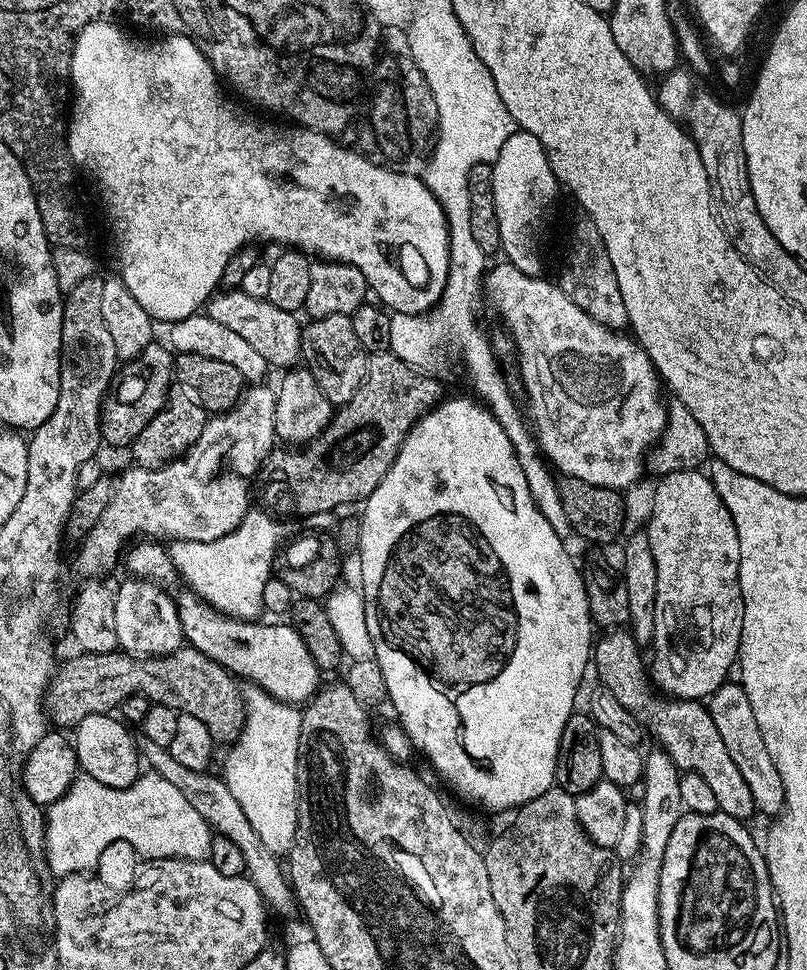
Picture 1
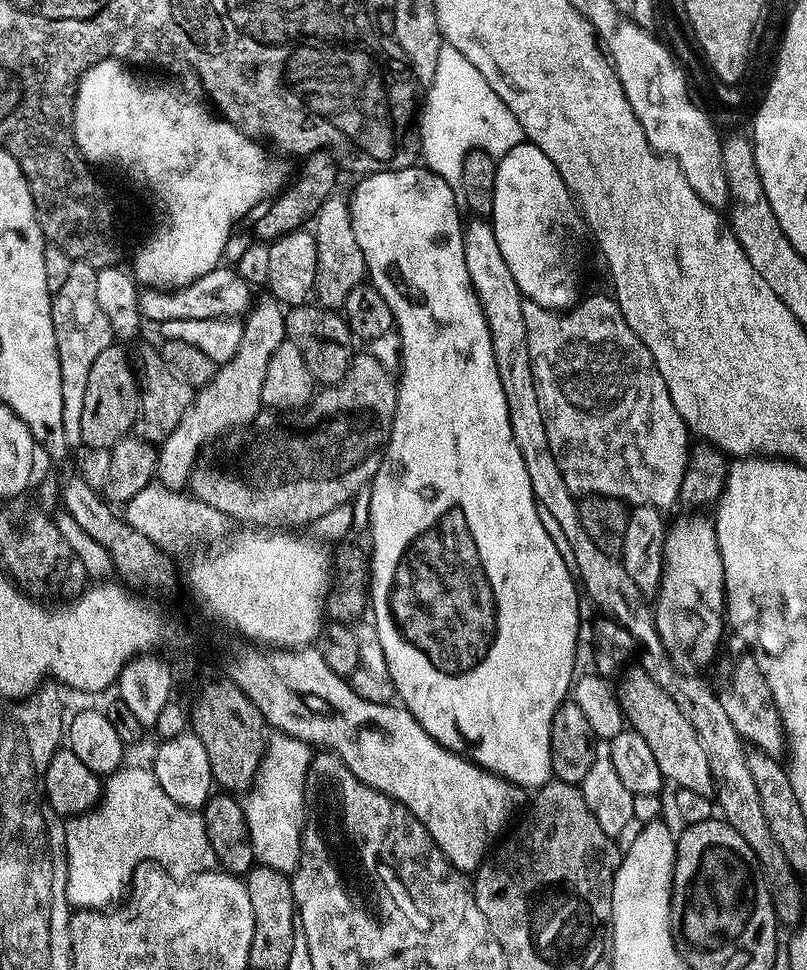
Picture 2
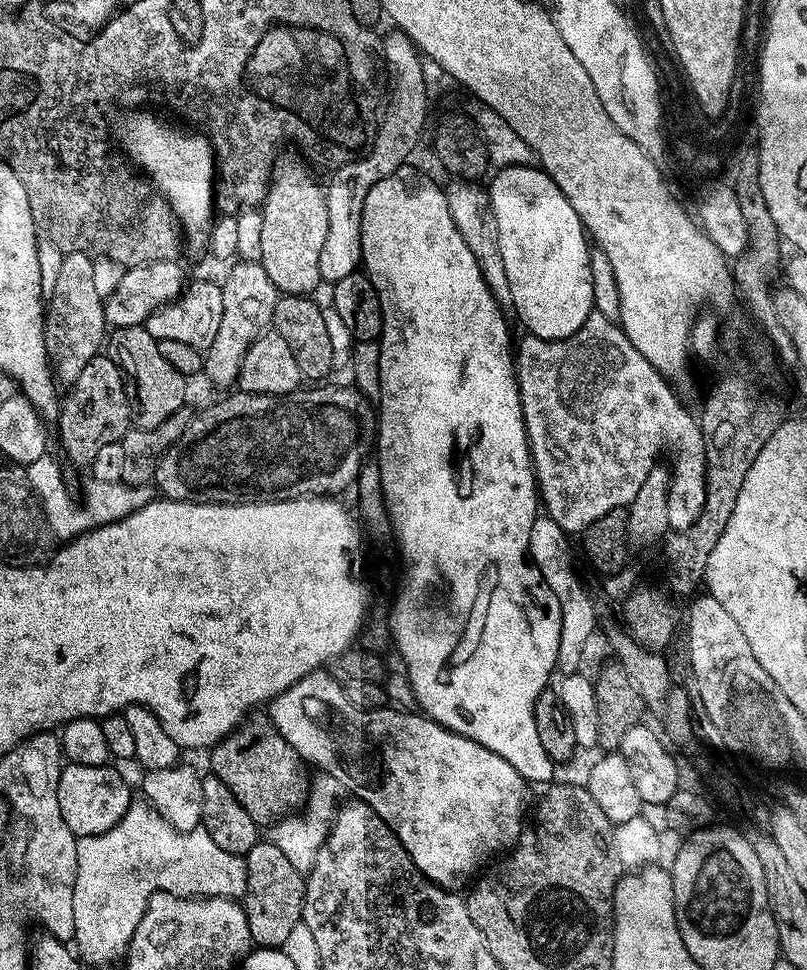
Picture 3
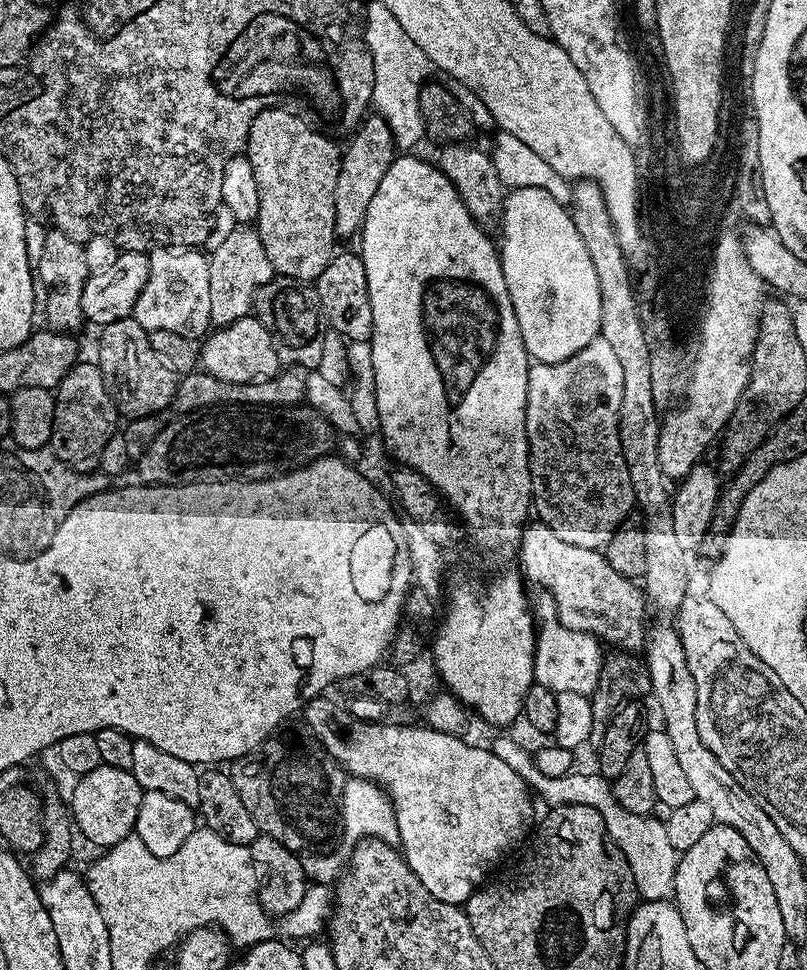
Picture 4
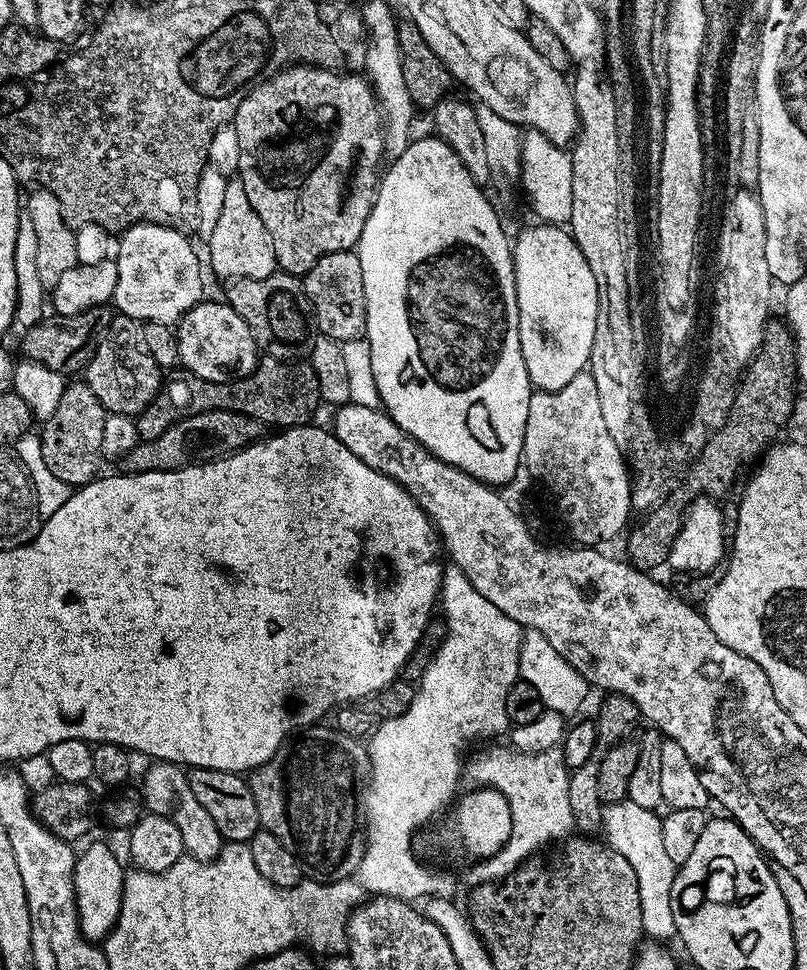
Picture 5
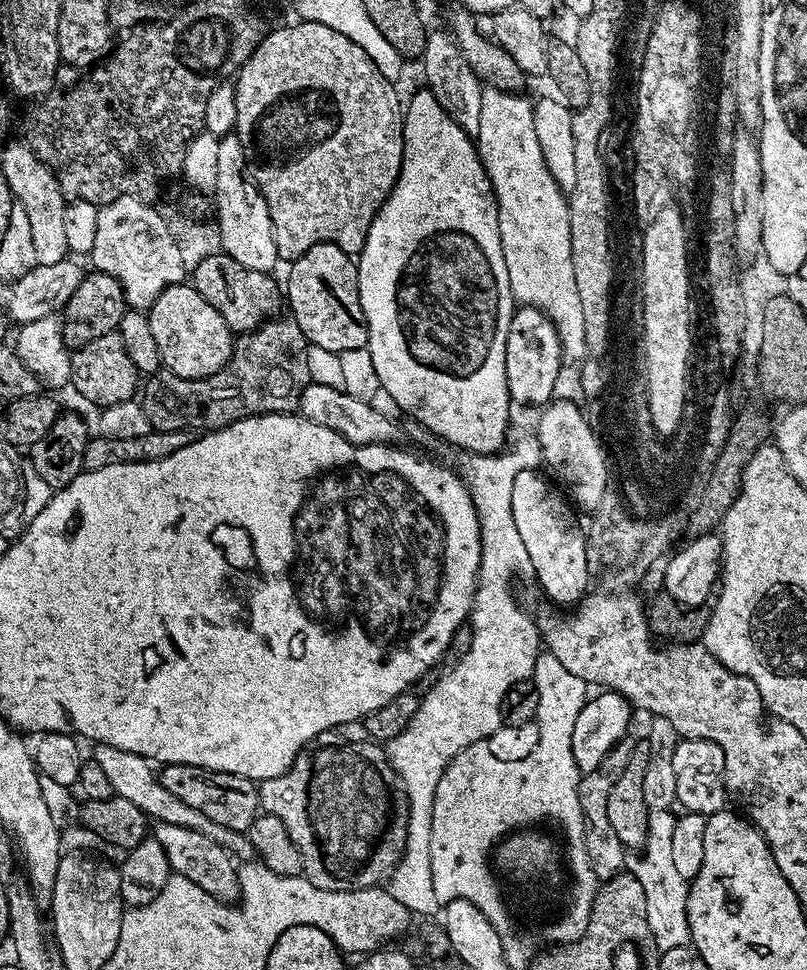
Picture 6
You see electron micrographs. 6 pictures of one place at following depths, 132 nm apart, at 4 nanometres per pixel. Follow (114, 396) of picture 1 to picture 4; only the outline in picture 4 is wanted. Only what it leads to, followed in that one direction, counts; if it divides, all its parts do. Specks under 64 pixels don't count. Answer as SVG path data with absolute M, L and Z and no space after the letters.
M77 362L54 390L54 426L50 447L66 466L79 472L94 472L100 467L102 450L112 436L117 435L118 413L116 404L95 363Z

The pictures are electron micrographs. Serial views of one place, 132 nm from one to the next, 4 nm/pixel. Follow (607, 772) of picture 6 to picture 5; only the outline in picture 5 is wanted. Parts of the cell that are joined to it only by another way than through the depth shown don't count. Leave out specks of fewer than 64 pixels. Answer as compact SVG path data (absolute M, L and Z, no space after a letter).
M608 694L603 698L605 700L600 704L600 713L594 717L596 726L594 754L590 754L588 761L575 768L568 778L570 782L570 814L575 831L580 834L596 834L603 829L606 805L602 803L598 794L598 770L602 770L602 758L606 758L606 754L615 744L629 739L633 735L632 727L638 722L641 723L642 720L638 706L630 698L619 694Z

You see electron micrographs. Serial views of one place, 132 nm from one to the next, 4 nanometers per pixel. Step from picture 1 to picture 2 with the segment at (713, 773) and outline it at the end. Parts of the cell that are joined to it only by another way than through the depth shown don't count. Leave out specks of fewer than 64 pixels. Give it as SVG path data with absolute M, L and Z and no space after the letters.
M629 666L619 677L618 699L624 719L631 731L642 734L646 746L654 753L654 762L658 762L658 770L664 775L665 781L676 788L694 790L694 794L711 797L714 792L710 762L706 758L706 750L702 750L702 742L698 742L698 734L690 720L678 710L678 702L670 698L639 666Z

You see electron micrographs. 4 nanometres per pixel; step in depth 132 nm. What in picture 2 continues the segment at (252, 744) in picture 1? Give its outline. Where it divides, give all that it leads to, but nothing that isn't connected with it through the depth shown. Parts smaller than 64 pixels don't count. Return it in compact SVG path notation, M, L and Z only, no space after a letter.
M283 734L269 735L264 746L264 761L242 800L253 857L260 864L285 874L300 867L300 839L306 815L304 783L313 755L313 749L306 742Z

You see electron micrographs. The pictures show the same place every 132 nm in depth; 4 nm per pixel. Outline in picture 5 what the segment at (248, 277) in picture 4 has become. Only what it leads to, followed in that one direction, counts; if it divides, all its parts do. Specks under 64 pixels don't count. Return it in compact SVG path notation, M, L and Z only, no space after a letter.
M239 178L229 179L222 201L222 214L218 214L214 234L207 236L206 244L212 272L221 276L224 282L245 276L271 276L277 271L274 242L270 242L270 234L266 226L262 226L262 218L258 218L254 206L250 206L250 198L246 198L246 190Z

